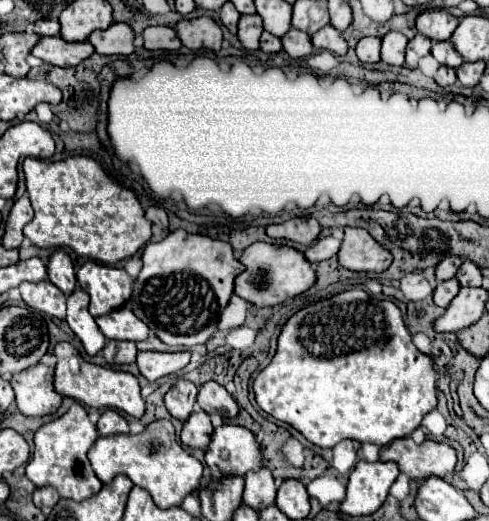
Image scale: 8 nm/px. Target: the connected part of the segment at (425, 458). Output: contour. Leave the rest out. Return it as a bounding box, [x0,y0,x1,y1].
[380,437,456,479]

